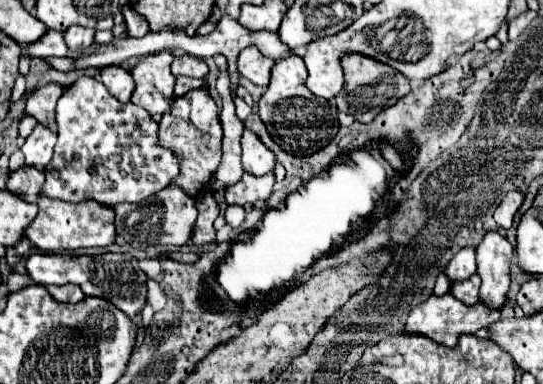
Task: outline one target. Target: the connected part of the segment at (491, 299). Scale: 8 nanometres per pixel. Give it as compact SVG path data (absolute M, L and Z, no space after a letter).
M488 231L482 243L476 247L478 275L482 277L480 301L492 309L502 309L506 305L506 295L510 287L510 267L514 249L510 241L498 233Z

